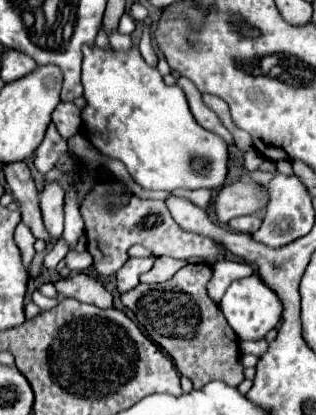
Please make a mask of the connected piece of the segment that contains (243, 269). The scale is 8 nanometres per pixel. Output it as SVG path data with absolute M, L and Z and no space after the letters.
M221 260L217 264L213 264L213 276L207 284L207 294L209 298L219 304L225 290L229 288L229 284L237 278L245 278L253 274L253 268L245 262L235 262L235 260Z

